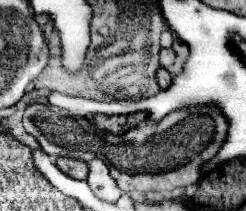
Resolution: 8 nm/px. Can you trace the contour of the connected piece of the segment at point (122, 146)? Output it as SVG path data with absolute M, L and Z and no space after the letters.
M196 106L174 110L156 124L144 124L130 128L124 134L110 134L86 118L58 118L46 114L32 120L24 120L24 128L32 134L42 150L54 158L68 156L82 162L104 158L112 164L110 176L116 180L122 192L150 192L150 190L174 190L186 188L200 180L202 168L216 156L228 134L228 120L220 116L214 106Z

